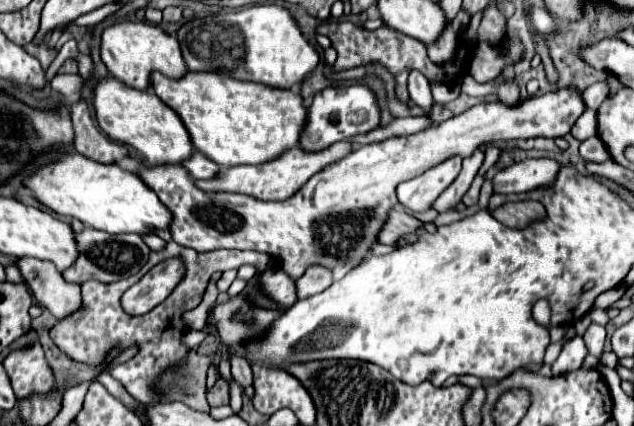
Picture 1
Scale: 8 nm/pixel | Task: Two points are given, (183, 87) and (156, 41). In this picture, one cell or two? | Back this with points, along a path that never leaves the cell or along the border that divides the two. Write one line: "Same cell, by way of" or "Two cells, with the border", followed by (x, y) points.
Two cells, with the border (149, 89), (150, 74), (155, 71), (175, 79), (182, 78), (187, 71)

